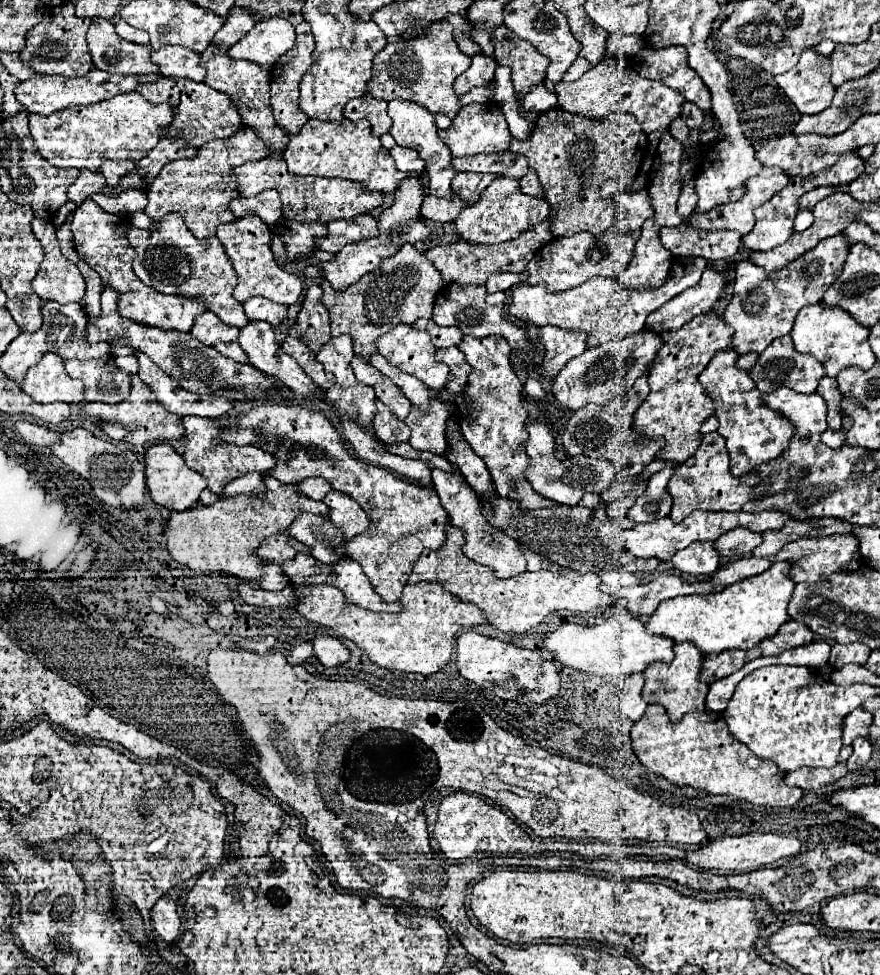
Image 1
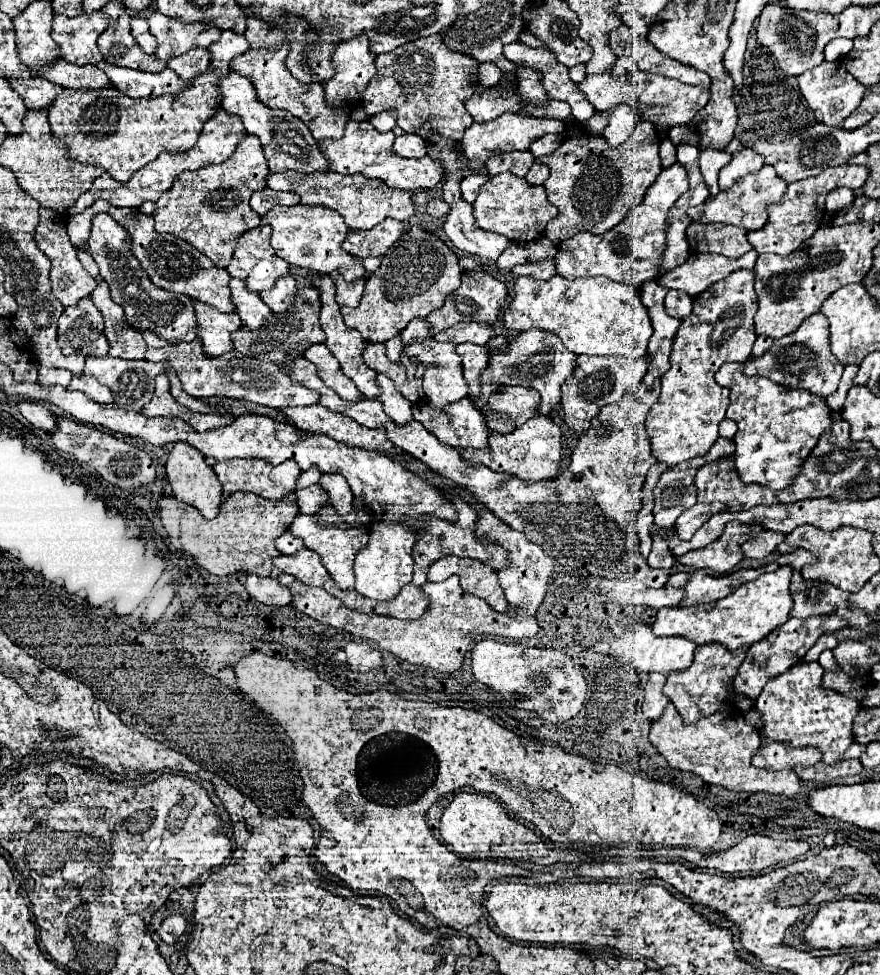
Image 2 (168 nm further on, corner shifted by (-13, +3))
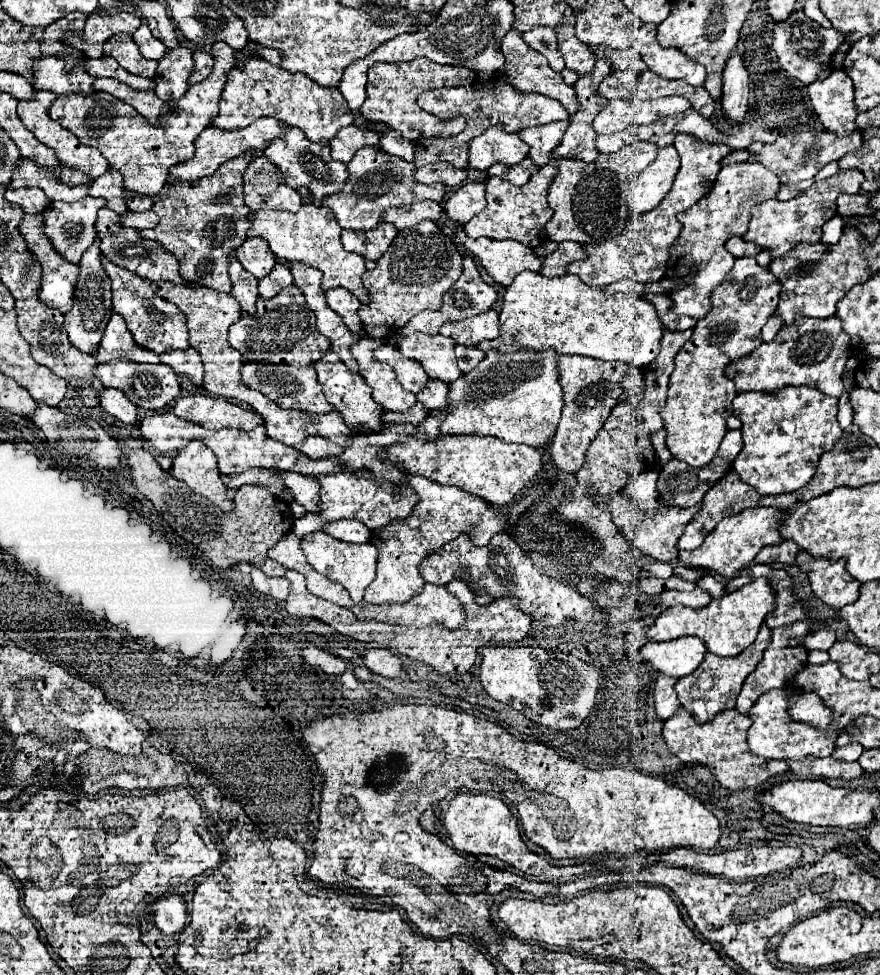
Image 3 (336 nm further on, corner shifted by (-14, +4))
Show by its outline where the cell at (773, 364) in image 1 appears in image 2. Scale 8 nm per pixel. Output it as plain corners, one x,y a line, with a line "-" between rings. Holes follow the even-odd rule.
814,313
808,317
794,333
774,341
774,345
760,357
750,357
744,363
746,375
762,375
780,385
788,385
794,389
806,389
820,397
828,397
838,389
838,381
842,377
844,365
830,351
830,329
828,321
822,313

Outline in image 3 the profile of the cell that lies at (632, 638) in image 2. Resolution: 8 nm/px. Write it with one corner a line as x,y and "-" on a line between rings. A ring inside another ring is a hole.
687,636
667,642
647,642
637,652
659,672
673,678
683,678
697,670
707,648
699,638

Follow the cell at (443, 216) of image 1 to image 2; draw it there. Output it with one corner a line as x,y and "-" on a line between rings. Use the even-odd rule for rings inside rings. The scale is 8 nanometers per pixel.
432,199
432,201
428,201
426,211
428,211
432,217
446,217
446,215
448,215
448,205
446,205
444,201
440,201
440,199

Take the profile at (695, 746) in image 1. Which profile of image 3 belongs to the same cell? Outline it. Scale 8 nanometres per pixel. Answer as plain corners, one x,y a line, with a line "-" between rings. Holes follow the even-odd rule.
679,708
671,720
663,722
663,740
669,746
669,750
681,760
681,762
697,762
703,764
711,770
711,774
719,780
721,786
729,790
753,790
767,782
771,776
787,772
789,766
779,760
765,760
759,756
753,756
747,748
747,730
751,726
749,716
739,714
737,710
727,710
719,712
711,722
707,724
697,724
693,716
685,710

